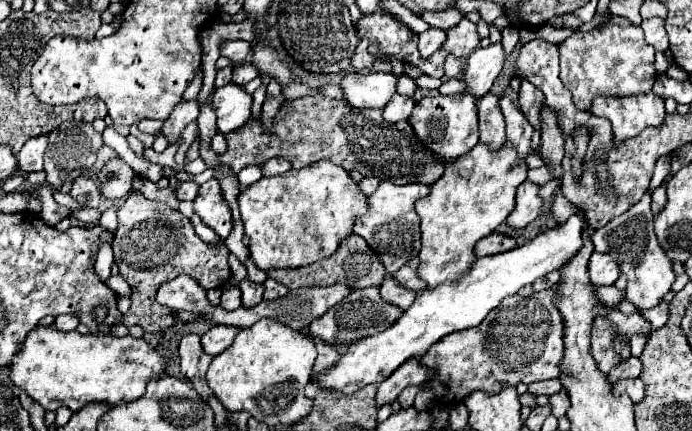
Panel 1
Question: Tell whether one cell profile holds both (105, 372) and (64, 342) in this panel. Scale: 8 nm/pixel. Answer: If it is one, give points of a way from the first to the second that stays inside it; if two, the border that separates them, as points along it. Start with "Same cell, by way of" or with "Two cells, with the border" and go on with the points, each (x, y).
Same cell, by way of (102, 377)

